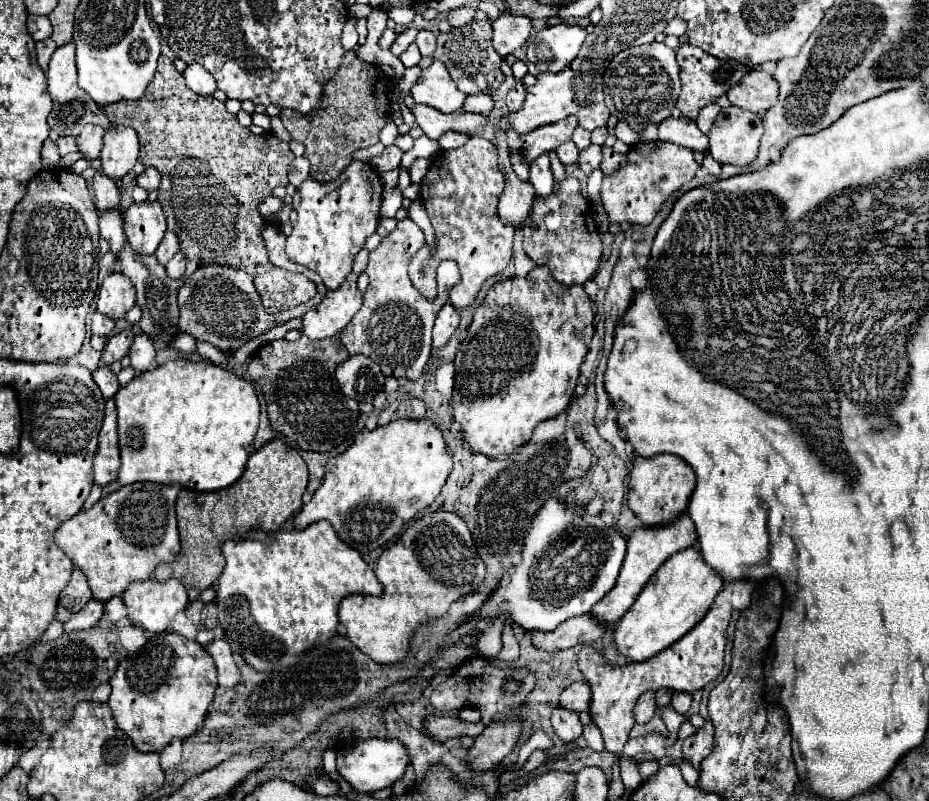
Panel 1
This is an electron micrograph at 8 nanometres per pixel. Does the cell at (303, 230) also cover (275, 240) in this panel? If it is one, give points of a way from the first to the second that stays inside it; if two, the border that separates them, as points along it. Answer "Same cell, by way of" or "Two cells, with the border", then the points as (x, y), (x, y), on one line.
Two cells, with the border (286, 237), (286, 253), (288, 257), (297, 264), (308, 266), (311, 270), (314, 270), (319, 274), (323, 284), (328, 289)

